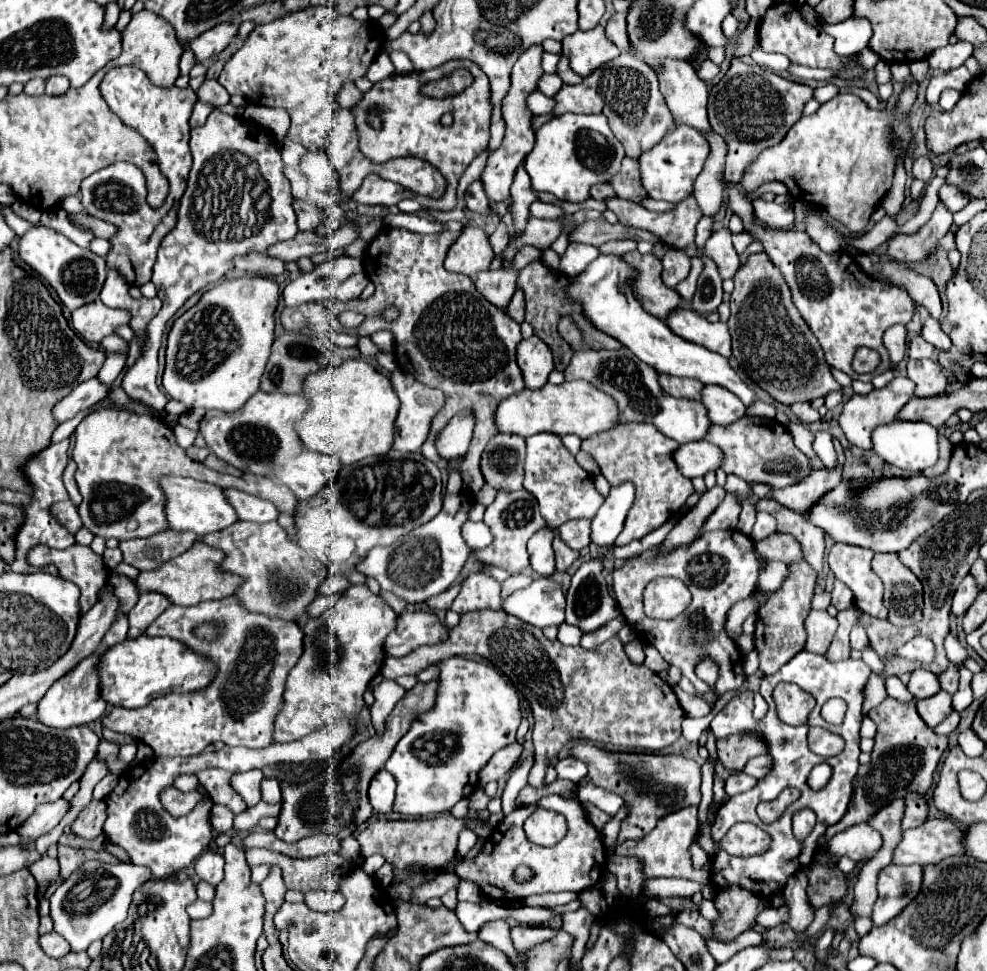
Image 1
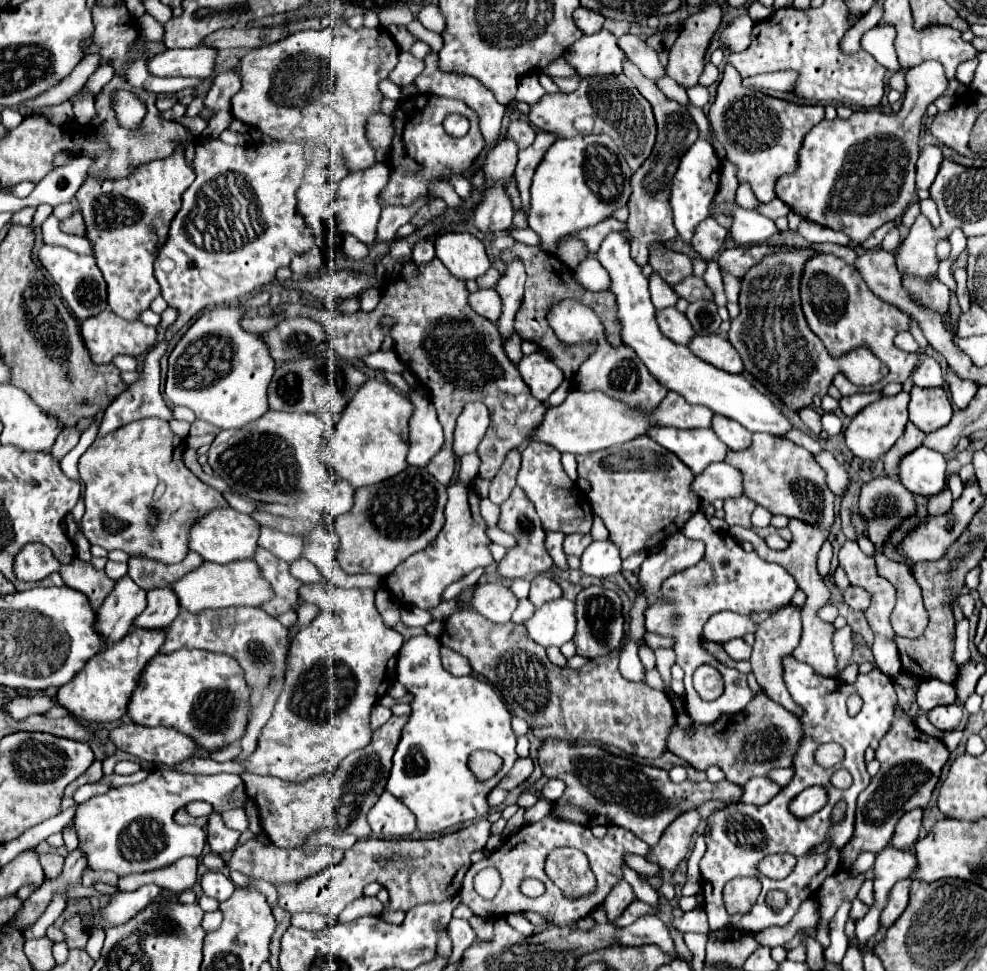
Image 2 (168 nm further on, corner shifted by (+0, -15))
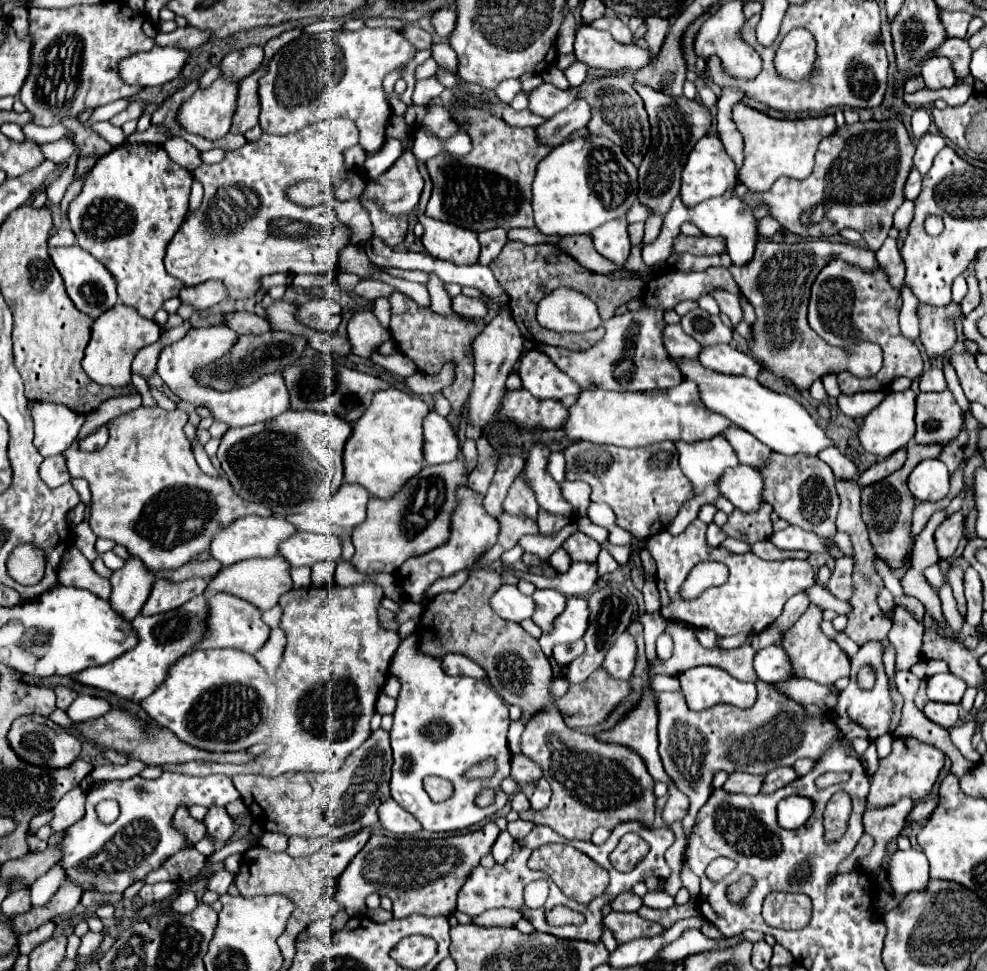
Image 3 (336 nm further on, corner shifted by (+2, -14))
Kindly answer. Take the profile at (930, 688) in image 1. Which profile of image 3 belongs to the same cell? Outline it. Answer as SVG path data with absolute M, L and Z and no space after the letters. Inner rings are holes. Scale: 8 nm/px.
M938 673L934 677L928 679L928 699L930 701L942 701L942 703L960 703L964 691L966 691L966 683L962 679L958 679L952 673Z

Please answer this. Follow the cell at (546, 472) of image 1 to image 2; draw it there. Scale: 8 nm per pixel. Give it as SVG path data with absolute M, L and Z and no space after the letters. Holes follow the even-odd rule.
M530 442L522 450L522 468L518 472L518 486L534 500L534 508L542 520L544 530L556 530L564 534L590 532L592 528L592 508L586 494L572 482L562 470L560 452L544 442Z

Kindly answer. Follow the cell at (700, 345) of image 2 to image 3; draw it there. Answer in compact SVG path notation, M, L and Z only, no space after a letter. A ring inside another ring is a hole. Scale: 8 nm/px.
M716 343L714 347L702 347L698 361L718 373L726 375L746 375L746 377L756 377L762 369L758 361L738 349L734 349L728 343Z

